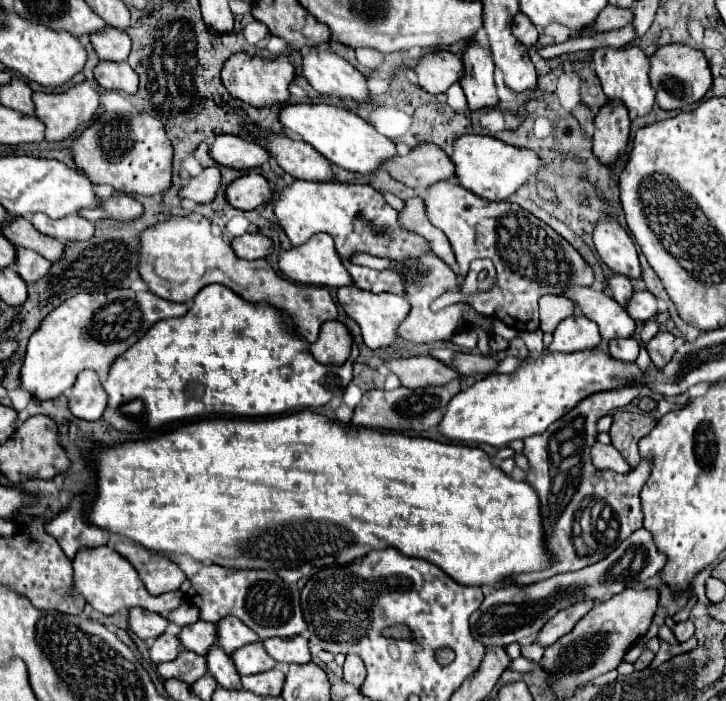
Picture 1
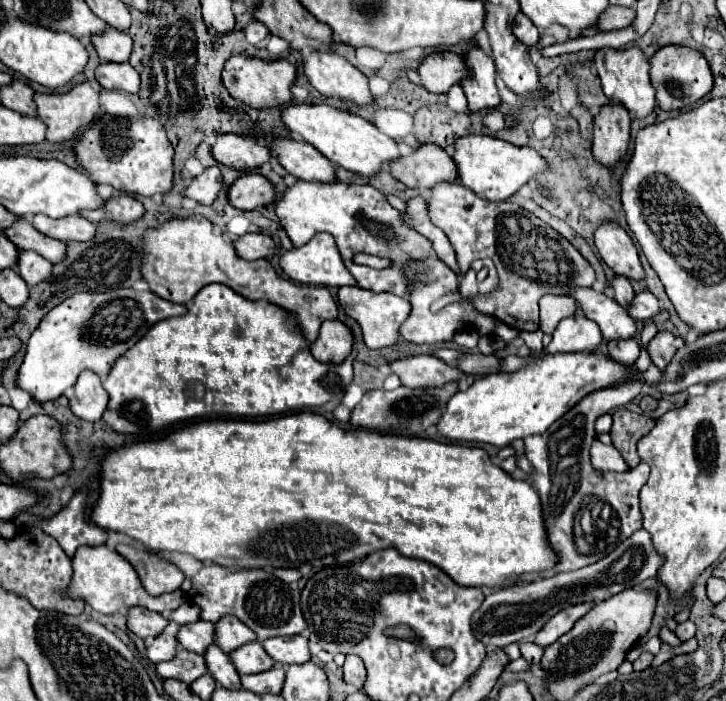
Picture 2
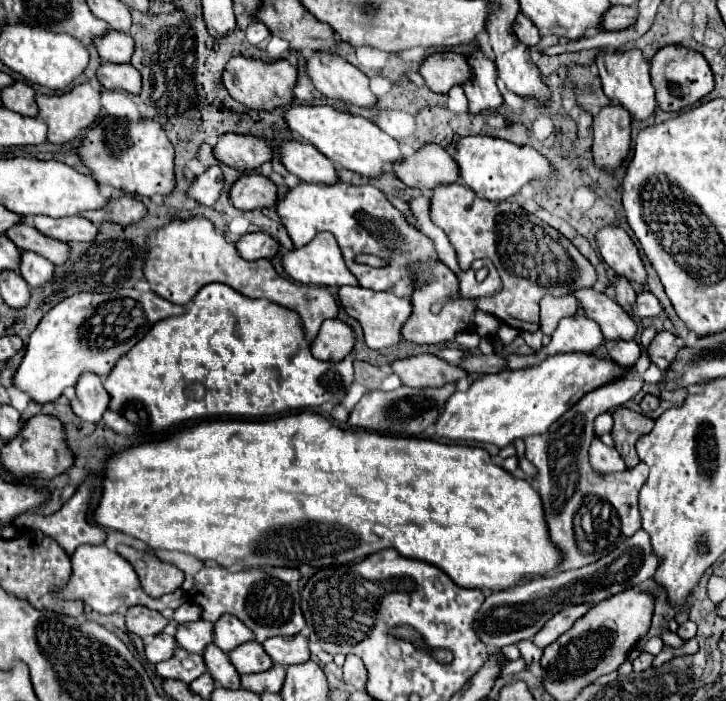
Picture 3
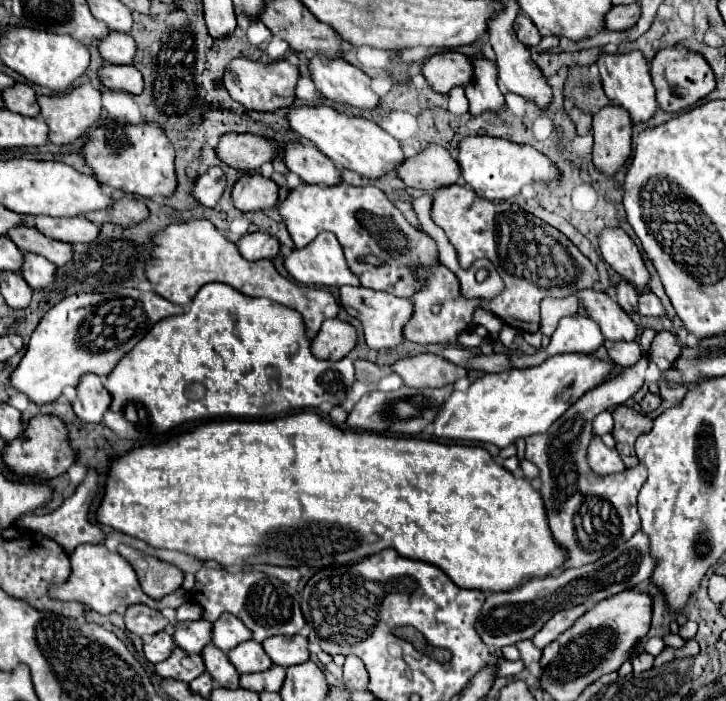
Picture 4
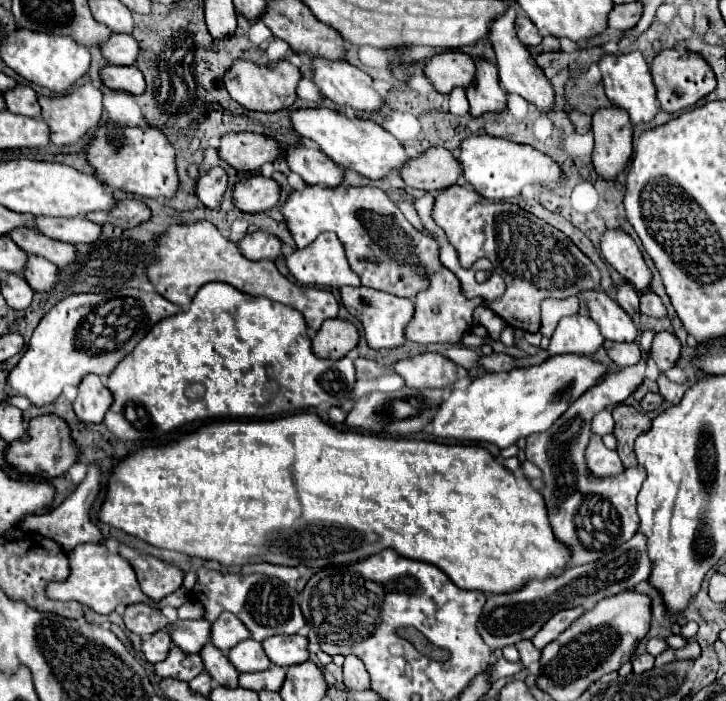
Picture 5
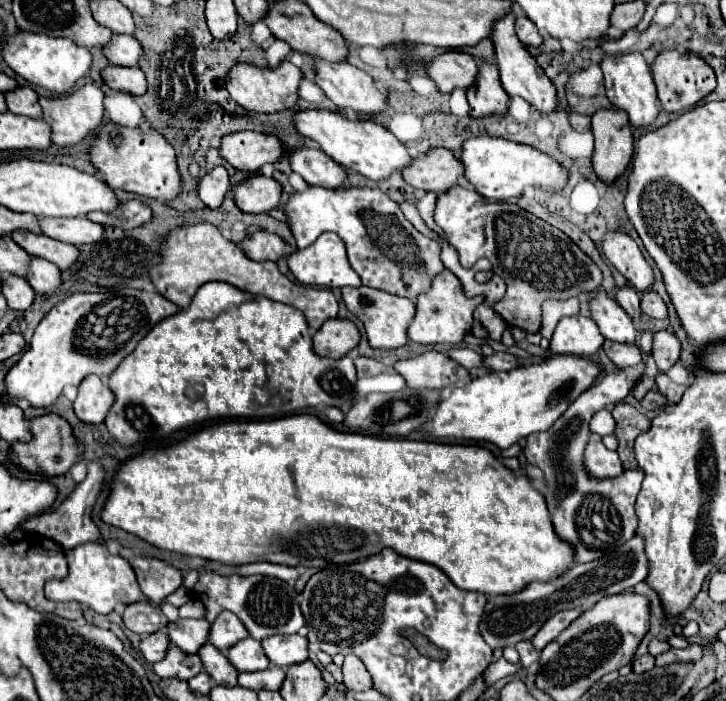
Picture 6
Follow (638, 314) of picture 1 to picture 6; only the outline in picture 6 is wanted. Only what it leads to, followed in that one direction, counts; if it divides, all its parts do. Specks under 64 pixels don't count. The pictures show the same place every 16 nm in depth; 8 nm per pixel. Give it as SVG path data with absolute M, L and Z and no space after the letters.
M644 292L642 298L640 298L640 310L642 314L648 314L652 318L668 318L668 310L666 310L666 304L662 302L662 298L656 294L656 292Z

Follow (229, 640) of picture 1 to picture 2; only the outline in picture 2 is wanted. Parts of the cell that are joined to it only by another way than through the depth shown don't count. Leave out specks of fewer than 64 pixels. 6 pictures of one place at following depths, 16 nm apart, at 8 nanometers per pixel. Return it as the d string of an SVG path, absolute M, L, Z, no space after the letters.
M224 616L216 622L216 646L220 646L226 654L248 642L256 642L256 634L250 628L244 628L236 616Z

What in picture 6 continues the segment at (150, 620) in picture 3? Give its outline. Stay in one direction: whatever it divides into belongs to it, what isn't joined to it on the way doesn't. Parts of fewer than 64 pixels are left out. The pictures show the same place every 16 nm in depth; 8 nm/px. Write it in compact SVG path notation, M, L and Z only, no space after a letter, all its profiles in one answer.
M136 602L126 606L122 618L124 626L140 636L148 636L150 632L162 630L168 624L168 618L162 614L162 610L148 602Z

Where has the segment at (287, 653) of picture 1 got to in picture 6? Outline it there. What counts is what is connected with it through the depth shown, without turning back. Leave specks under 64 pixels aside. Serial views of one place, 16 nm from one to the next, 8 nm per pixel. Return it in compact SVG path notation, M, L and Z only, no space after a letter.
M300 634L294 636L268 636L262 640L262 648L274 666L292 666L308 658L308 640Z

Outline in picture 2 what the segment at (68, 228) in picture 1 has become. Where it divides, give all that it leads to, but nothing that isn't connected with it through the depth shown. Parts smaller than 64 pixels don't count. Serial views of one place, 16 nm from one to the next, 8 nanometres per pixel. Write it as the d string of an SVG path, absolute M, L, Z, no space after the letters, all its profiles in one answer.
M44 214L32 216L32 226L36 226L38 232L56 238L56 240L76 240L76 242L84 242L84 240L92 240L96 226L92 222L88 222L82 216L66 216L66 218L58 218L52 220Z

